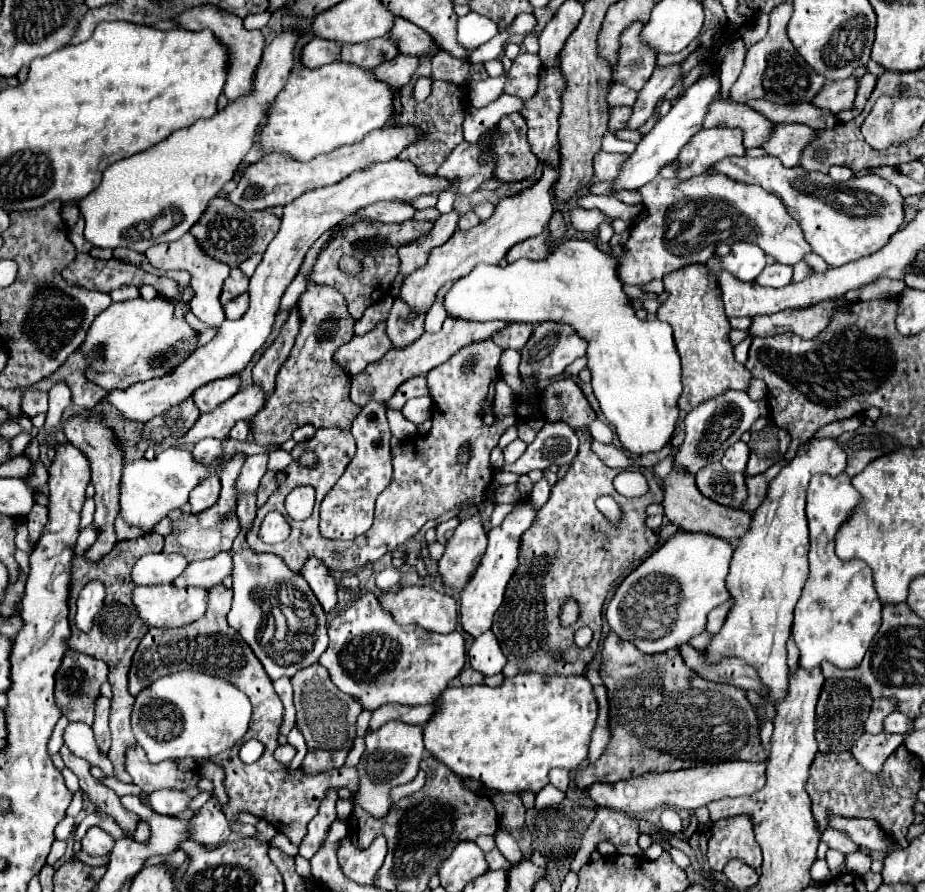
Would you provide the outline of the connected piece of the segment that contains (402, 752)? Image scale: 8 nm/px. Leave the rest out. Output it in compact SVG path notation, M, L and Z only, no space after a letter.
M389 720L377 732L367 734L365 744L367 744L367 748L357 764L359 778L361 778L361 782L359 782L361 786L357 792L357 804L367 808L367 812L371 812L373 816L385 816L387 808L391 808L389 790L393 786L411 782L419 772L419 764L425 754L423 728L405 724L401 720Z

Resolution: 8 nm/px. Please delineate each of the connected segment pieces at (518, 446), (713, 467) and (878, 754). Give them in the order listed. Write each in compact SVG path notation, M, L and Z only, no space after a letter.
M521 438L513 440L509 446L505 446L503 449L505 462L515 462L515 460L519 460L519 456L525 452L525 448L527 448L527 444L525 444Z
M711 462L697 472L697 488L703 496L731 506L741 508L741 502L747 498L745 476L741 472L727 472L721 462Z
M865 734L853 744L851 754L863 766L863 770L871 774L879 774L883 770L885 760L895 748L899 748L903 738L905 736L901 734L879 734L879 736Z

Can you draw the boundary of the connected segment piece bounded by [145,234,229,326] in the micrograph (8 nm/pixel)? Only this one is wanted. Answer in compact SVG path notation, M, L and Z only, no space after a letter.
M187 234L183 238L179 238L177 242L171 242L171 244L157 244L155 248L149 248L145 252L147 260L151 262L151 266L159 268L159 270L187 270L191 274L191 288L195 292L195 296L191 298L189 306L191 306L191 312L203 320L205 324L209 326L221 326L225 320L225 314L222 305L219 301L221 295L221 286L223 286L223 280L229 276L229 266L211 258L197 242L195 236Z

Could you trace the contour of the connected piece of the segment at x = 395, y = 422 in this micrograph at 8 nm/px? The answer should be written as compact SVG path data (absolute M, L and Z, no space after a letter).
M387 408L387 420L389 420L389 428L391 428L391 434L395 438L411 438L417 434L417 426L411 424L409 420L403 418L403 414L399 410L391 410Z

